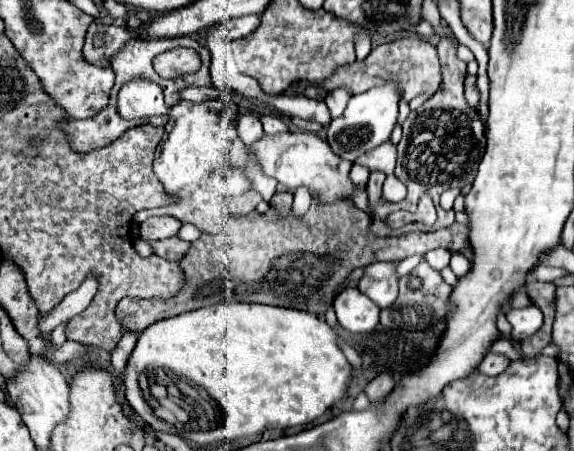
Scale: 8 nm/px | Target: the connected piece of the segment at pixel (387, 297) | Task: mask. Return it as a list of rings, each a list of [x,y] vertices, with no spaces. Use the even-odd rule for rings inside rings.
[[[375,262],[367,266],[365,276],[359,280],[359,290],[379,308],[391,306],[397,298],[395,262]]]

